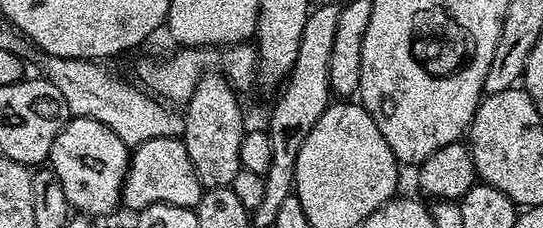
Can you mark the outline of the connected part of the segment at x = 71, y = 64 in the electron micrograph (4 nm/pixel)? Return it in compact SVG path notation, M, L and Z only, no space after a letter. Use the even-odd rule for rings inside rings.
M39 49L30 65L38 70L37 74L41 78L60 90L71 116L100 121L129 147L138 146L154 137L181 136L183 121L179 112L174 113L173 108L166 106L139 86L132 86L114 75L103 64L91 60L56 57L55 54Z

